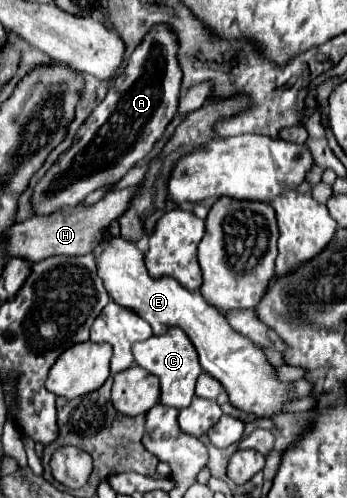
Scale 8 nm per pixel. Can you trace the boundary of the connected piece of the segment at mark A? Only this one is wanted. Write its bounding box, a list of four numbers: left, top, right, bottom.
[32,24,182,216]

